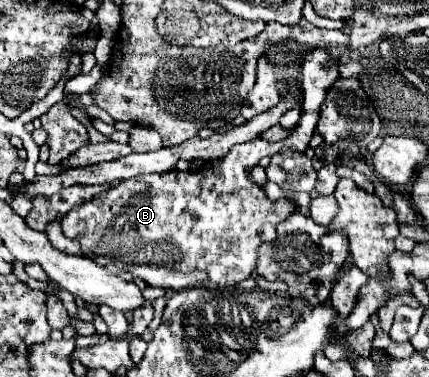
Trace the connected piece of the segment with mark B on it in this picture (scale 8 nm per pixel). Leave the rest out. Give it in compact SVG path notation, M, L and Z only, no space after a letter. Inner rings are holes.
M314 49L304 57L304 65L300 71L302 87L304 87L304 103L298 126L286 139L279 142L262 141L252 139L246 143L238 144L230 155L216 160L204 162L200 169L195 171L166 171L166 173L150 173L150 175L138 175L126 181L120 181L118 185L110 187L108 193L102 193L100 197L86 201L84 205L72 209L61 218L61 227L64 235L70 239L80 241L82 255L96 261L98 265L108 263L120 263L120 269L136 273L136 277L142 277L148 285L162 287L162 289L186 289L186 287L230 287L250 277L252 269L258 261L258 249L264 243L270 243L276 239L276 225L284 221L290 213L296 211L296 205L290 199L280 199L272 203L264 189L250 181L246 171L259 164L263 157L271 157L280 151L280 145L292 147L298 151L304 151L308 145L319 119L320 107L326 101L328 85L336 81L338 67L334 57L328 49Z

